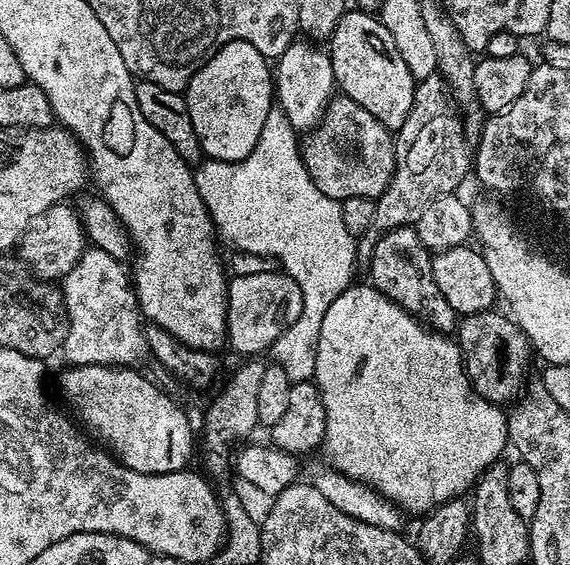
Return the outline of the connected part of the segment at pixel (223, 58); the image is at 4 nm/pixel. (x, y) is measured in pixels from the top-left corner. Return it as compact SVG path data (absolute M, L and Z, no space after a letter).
M232 40L224 44L190 77L184 90L188 111L202 152L211 160L243 161L259 141L267 115L274 105L274 75L269 60L246 40Z

